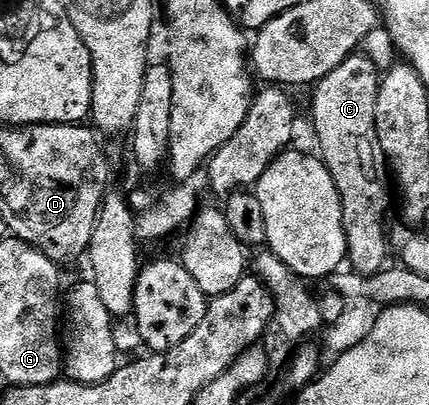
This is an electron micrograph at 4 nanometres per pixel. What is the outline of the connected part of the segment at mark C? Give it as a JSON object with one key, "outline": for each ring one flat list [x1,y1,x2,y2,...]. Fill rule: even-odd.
{"outline":[[356,53,353,55,350,55,349,58,347,58,345,61,341,61,341,65,337,65,337,69,333,69,333,73,329,73,321,80,320,83,314,84,313,90,310,92,311,95,311,119,313,122,315,122,315,139,317,142,319,142,319,148,317,148,317,154,320,159,322,159,323,163,326,165,326,167,329,169,329,173,333,177,333,181,337,185,337,193,341,197,341,205,343,206,343,224,345,225,345,241,347,242,347,258,346,262,349,264,350,270,357,272,359,275,376,275,377,273,381,273,385,270,385,268,388,266,389,260,387,260,387,251,389,255,389,239,388,236,385,234,385,227,383,231,383,210,387,207,387,183,389,187,389,164,387,161,387,158,385,157,385,153,381,149,381,141,379,140,379,134,377,133,377,93,379,92,379,81,381,78,381,71,369,59,367,55,364,53]]}

